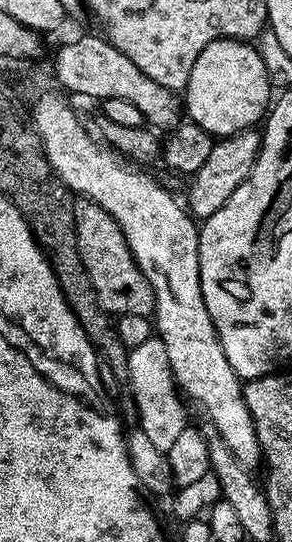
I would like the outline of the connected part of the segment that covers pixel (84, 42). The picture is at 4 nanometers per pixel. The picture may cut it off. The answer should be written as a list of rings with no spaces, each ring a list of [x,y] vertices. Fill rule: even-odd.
[[[85,35],[65,44],[55,55],[57,82],[66,92],[102,101],[105,98],[126,99],[136,104],[144,122],[159,131],[169,131],[181,119],[181,103],[172,90],[154,83],[131,59],[108,43],[101,35]]]

